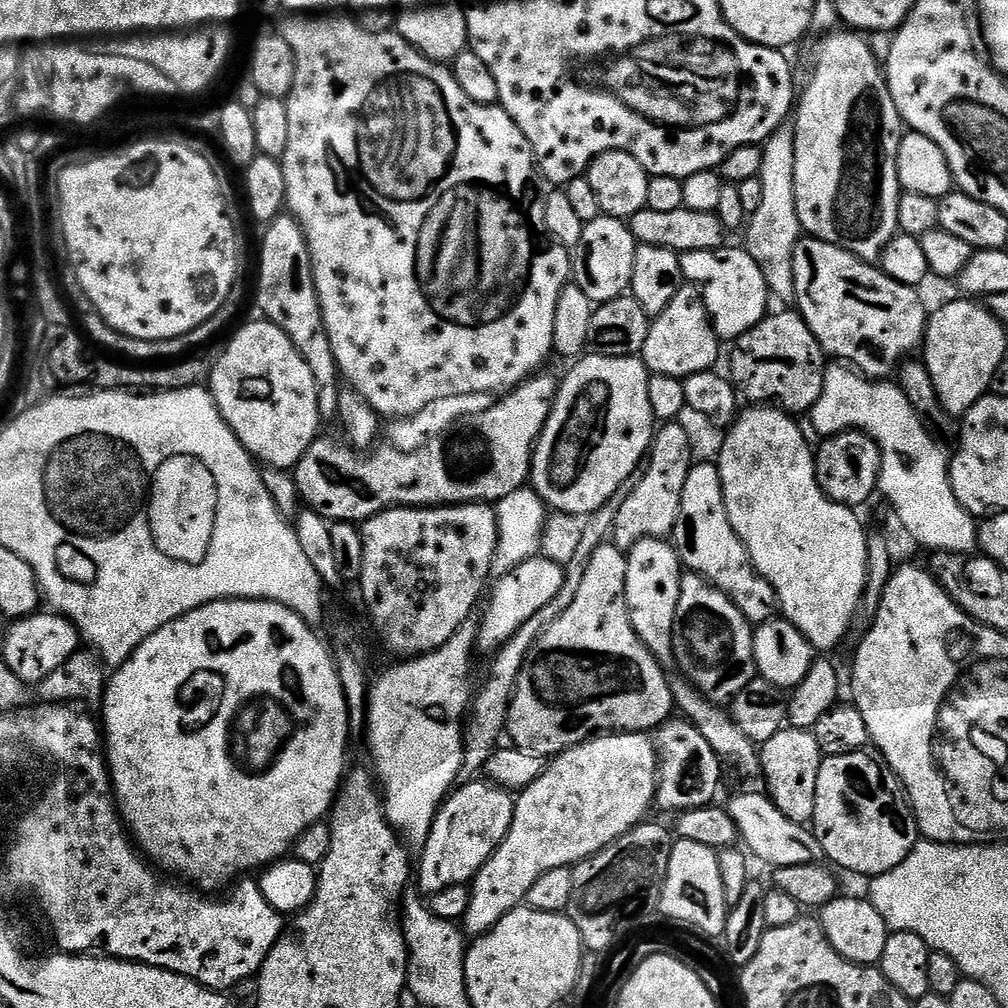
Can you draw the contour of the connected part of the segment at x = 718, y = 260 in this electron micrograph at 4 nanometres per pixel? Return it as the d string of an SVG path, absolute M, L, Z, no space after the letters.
M725 246L715 250L685 252L680 256L680 265L685 281L700 289L712 328L721 341L739 340L742 334L758 326L769 315L770 293L766 278L758 262L754 262L754 258L750 258L750 254L743 247Z

